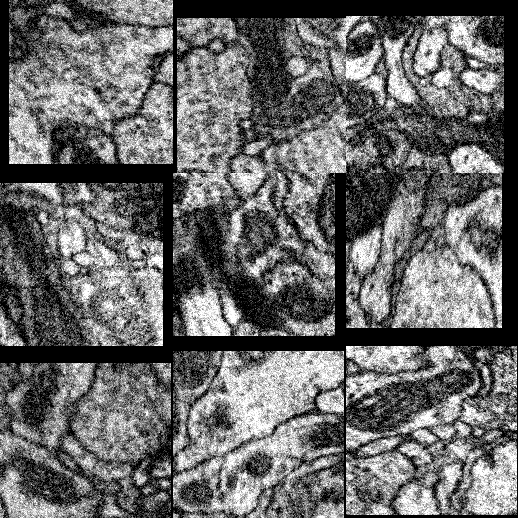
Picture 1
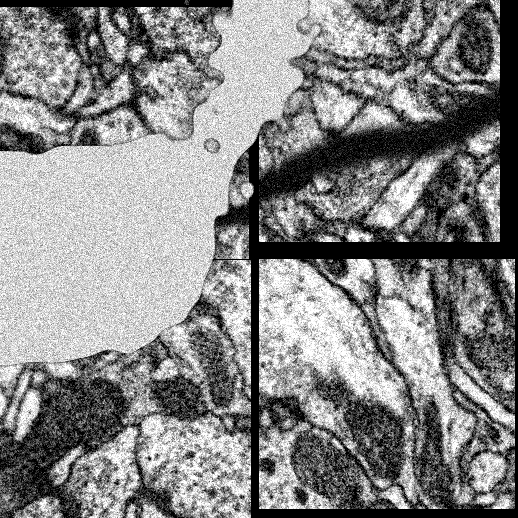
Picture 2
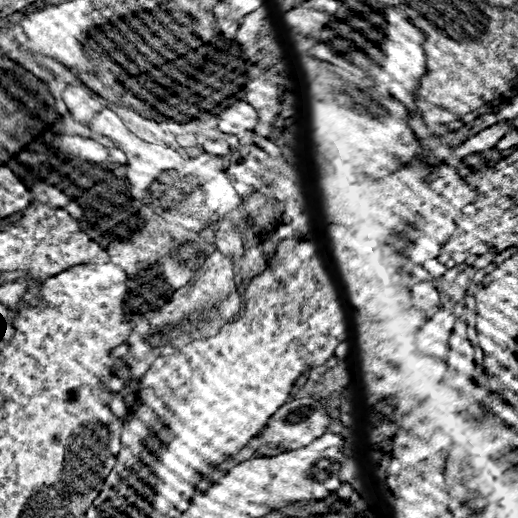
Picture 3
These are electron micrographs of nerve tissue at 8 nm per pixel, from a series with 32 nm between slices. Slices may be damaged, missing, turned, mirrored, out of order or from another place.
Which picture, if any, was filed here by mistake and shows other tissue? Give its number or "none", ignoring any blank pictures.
none

